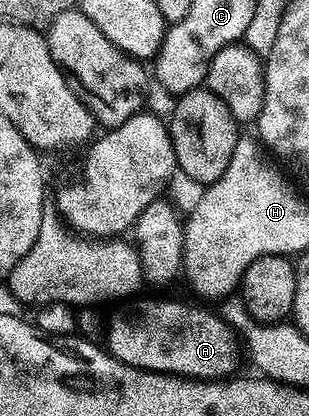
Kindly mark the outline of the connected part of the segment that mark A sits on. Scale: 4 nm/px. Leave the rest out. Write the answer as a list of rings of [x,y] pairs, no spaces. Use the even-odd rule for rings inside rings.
[[[136,298],[128,302],[105,323],[105,350],[117,361],[146,371],[160,371],[162,375],[182,375],[189,379],[218,381],[236,374],[235,366],[241,359],[241,343],[229,323],[218,314],[203,307],[190,307],[175,299]]]

